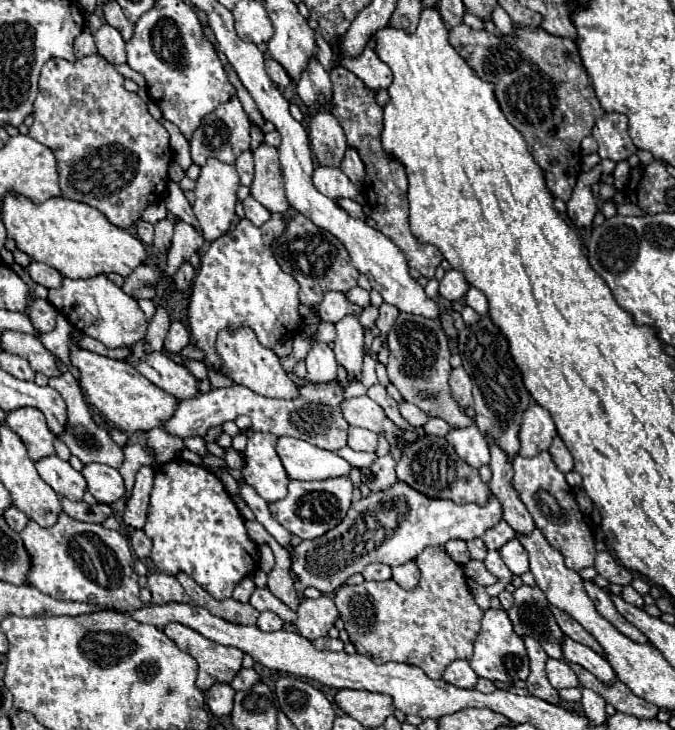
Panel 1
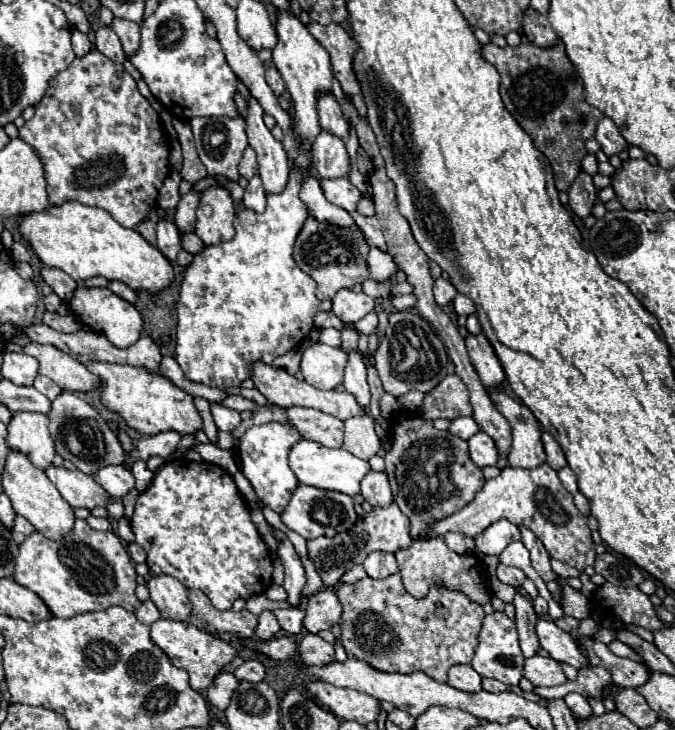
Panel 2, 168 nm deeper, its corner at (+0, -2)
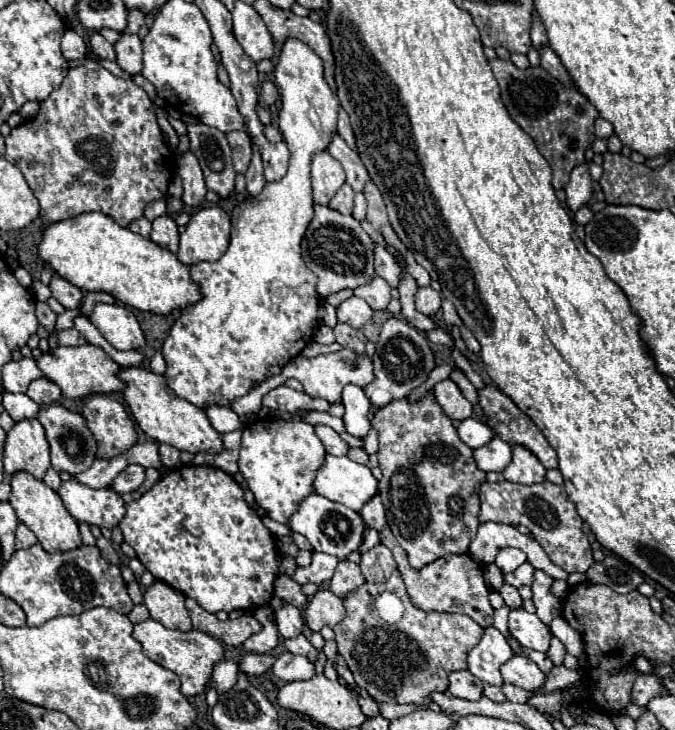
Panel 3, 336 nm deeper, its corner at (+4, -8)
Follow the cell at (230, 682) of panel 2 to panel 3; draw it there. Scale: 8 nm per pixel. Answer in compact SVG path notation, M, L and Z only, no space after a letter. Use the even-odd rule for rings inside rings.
M219 661L215 667L213 667L213 675L211 675L211 681L213 681L213 687L219 691L219 693L225 693L229 691L235 683L237 683L237 673L239 673L239 667L235 661Z

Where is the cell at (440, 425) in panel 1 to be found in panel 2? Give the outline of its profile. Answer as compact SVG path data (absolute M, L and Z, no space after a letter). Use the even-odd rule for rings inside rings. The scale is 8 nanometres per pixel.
M459 417L459 419L453 419L451 425L449 425L449 433L451 435L457 435L461 439L469 439L471 435L475 435L479 431L477 423L471 419L471 417Z

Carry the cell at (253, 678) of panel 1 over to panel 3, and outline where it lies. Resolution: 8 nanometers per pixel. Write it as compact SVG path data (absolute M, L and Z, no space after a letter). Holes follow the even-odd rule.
M247 653L241 663L239 663L239 669L245 671L247 675L261 675L265 673L267 669L271 669L271 665L275 663L275 655L257 655L257 653Z

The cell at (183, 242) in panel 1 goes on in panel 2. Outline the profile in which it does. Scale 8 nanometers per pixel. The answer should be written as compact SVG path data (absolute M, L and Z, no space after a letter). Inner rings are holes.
M189 191L187 195L181 197L181 203L177 205L175 213L175 225L179 227L181 233L193 233L195 231L195 209L199 203L199 193Z

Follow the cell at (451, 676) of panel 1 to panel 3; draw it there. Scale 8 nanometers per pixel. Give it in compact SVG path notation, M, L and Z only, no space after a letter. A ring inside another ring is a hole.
M453 671L449 673L449 693L459 699L479 701L483 695L483 681L471 675L469 671Z

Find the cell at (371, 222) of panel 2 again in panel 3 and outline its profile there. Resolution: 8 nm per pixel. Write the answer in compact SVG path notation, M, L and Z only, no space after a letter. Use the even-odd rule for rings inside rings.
M377 245L375 249L375 273L383 277L391 287L397 287L403 275L403 269L395 261L395 257L389 251L385 251L381 245Z

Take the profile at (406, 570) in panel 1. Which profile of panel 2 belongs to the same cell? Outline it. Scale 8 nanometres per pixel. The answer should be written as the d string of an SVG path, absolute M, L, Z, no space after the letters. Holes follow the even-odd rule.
M417 539L409 549L395 553L399 563L399 573L403 577L403 585L407 593L413 597L423 597L429 587L433 585L445 585L455 591L463 591L471 601L483 605L491 599L487 587L485 587L485 565L475 555L457 555L455 551L447 549L445 541L439 539Z

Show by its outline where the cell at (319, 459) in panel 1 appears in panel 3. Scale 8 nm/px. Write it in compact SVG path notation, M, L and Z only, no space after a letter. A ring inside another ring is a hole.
M327 455L325 465L317 471L317 477L315 477L315 491L353 511L361 511L363 505L377 493L377 479L373 477L373 473L367 465L359 465L359 463L351 461L349 457Z

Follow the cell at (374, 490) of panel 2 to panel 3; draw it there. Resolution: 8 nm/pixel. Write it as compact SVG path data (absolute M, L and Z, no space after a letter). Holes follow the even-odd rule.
M375 495L375 497L359 511L359 515L363 517L365 525L371 527L371 529L381 531L381 529L387 525L387 521L385 521L385 509L383 509L383 505L381 505L381 497L379 497L379 495Z

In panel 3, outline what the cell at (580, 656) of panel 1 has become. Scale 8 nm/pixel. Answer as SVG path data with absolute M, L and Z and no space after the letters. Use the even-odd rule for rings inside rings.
M513 609L509 613L509 631L521 645L529 649L543 653L549 649L549 629L535 613L527 613L525 609Z

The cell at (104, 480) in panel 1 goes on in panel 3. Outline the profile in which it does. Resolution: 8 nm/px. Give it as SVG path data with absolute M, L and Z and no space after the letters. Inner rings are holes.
M129 465L127 469L123 469L117 475L117 479L113 481L111 489L117 491L119 495L123 495L123 493L135 491L143 481L145 481L145 467L143 465Z

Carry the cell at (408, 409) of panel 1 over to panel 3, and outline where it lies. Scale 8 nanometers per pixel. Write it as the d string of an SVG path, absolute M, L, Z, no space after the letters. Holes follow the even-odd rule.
M445 379L445 381L437 383L433 387L433 393L435 393L437 403L443 407L445 415L449 419L463 421L463 419L473 415L473 405L463 397L461 389L451 379Z

